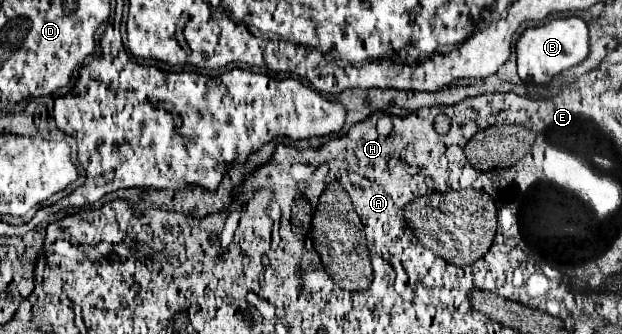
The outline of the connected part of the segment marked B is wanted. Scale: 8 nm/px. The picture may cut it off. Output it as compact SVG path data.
M571 16L563 20L553 20L537 28L527 28L517 42L517 70L519 78L529 84L529 78L537 86L547 86L553 76L581 64L589 54L589 34L581 18Z

